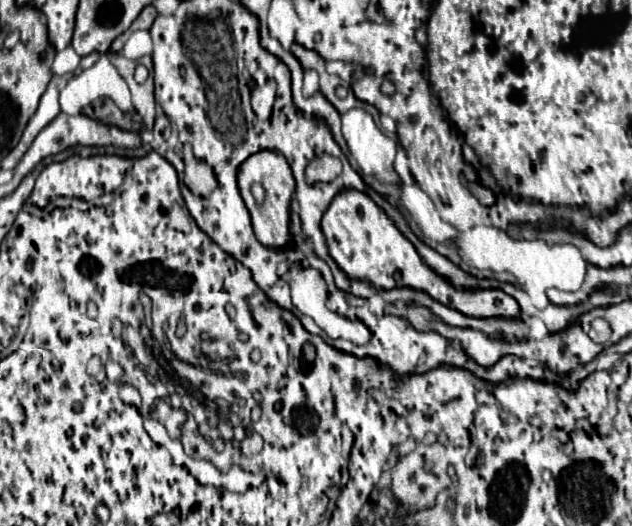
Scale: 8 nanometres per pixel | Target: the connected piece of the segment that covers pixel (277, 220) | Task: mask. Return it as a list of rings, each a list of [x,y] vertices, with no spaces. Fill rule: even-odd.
[[[259,151],[255,155],[251,155],[239,169],[237,175],[237,183],[239,183],[239,191],[243,195],[243,201],[249,209],[251,215],[251,225],[255,231],[255,237],[261,245],[269,247],[269,249],[287,249],[291,247],[291,199],[295,193],[295,179],[293,179],[293,171],[289,167],[289,163],[285,161],[283,155],[275,153],[275,151]],[[259,181],[265,187],[265,203],[257,205],[251,197],[251,183]]]

